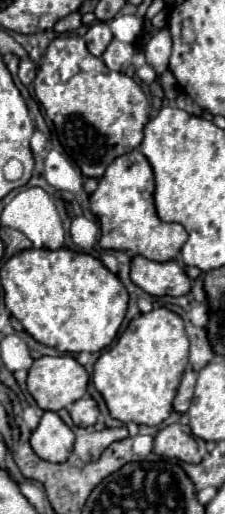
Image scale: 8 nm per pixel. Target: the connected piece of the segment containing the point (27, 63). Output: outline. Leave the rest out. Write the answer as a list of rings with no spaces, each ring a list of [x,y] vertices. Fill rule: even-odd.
[[[21,60],[19,64],[19,80],[29,86],[35,80],[35,64],[31,60]]]

